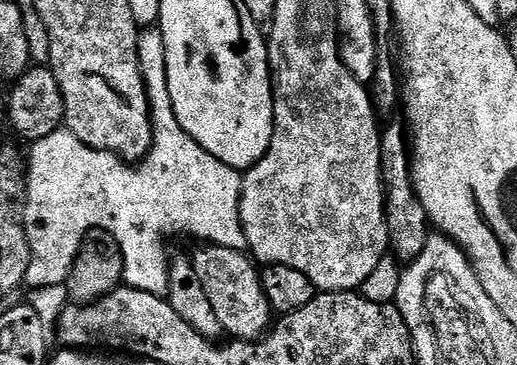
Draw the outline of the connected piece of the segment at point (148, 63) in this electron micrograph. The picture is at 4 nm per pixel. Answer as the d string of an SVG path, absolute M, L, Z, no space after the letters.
M147 27L139 34L139 66L143 72L143 82L147 84L147 98L151 104L151 130L153 131L153 143L151 150L148 151L146 157L137 164L129 164L121 160L115 153L101 152L99 149L93 149L88 145L81 143L71 129L61 127L52 135L47 135L39 141L32 142L30 153L27 153L27 172L26 172L26 200L23 210L22 222L26 229L26 238L29 241L29 249L31 251L31 262L29 262L29 270L25 277L24 284L29 288L47 289L57 285L62 286L67 277L70 275L72 268L75 266L77 251L84 241L85 235L91 229L103 229L109 231L118 245L121 247L123 255L123 281L132 289L140 289L148 291L149 294L157 294L164 296L168 289L169 283L169 265L170 256L167 253L167 233L188 233L191 237L196 237L199 243L208 245L220 245L221 247L229 247L230 249L247 249L247 240L243 234L241 227L241 219L239 218L239 200L241 199L241 191L243 190L243 178L240 170L229 167L225 163L221 163L221 159L217 159L213 155L209 155L209 151L205 151L205 147L201 147L189 134L181 127L181 123L177 123L177 115L173 111L173 99L169 99L169 87L167 86L167 64L165 63L165 39L161 35L161 31L157 27Z

